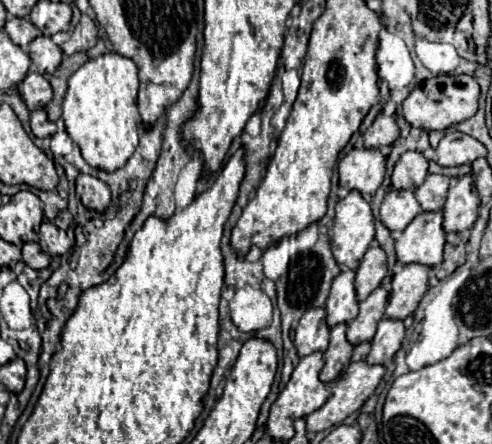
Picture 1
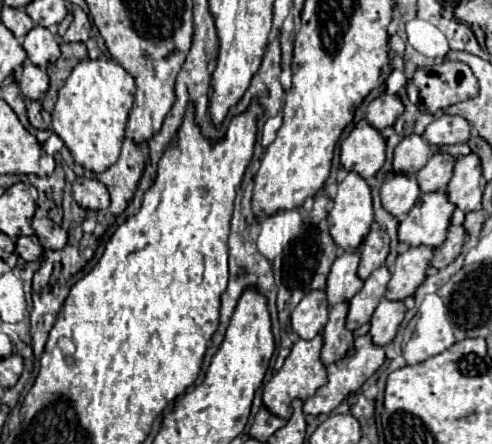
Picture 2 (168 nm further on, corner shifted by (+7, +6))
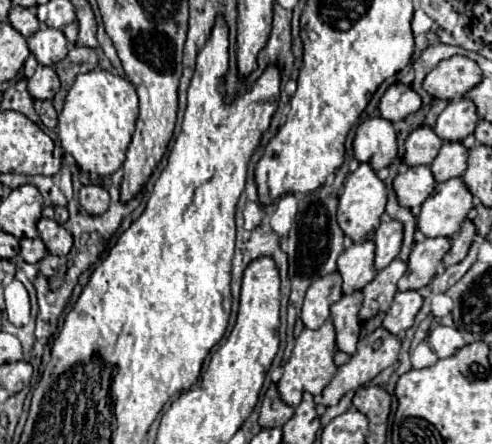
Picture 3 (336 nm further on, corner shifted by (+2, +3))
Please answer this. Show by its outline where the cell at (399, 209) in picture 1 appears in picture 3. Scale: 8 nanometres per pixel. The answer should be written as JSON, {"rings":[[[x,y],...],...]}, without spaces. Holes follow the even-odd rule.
{"rings":[[[426,165],[408,167],[406,173],[400,173],[394,179],[394,191],[396,191],[398,203],[408,209],[422,205],[432,195],[434,187],[436,187],[436,181]]]}

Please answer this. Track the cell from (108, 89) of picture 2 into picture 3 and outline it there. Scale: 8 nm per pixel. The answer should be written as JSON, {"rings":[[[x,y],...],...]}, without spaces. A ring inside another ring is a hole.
{"rings":[[[96,67],[78,75],[70,87],[64,109],[58,115],[58,139],[62,147],[76,159],[80,169],[106,177],[118,171],[126,159],[136,115],[138,95],[134,85],[126,77]]]}

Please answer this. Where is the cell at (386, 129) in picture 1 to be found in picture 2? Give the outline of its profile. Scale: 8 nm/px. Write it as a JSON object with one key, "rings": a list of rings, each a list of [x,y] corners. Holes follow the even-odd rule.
{"rings":[[[381,94],[377,96],[369,106],[365,118],[369,120],[371,126],[375,126],[379,132],[387,126],[393,126],[393,122],[405,112],[405,106],[399,96],[393,94]]]}

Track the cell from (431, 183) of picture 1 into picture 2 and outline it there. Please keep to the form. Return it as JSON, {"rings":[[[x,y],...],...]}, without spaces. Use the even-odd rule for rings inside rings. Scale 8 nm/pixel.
{"rings":[[[445,152],[433,154],[429,162],[417,172],[421,192],[445,190],[445,186],[453,176],[453,164],[455,164],[455,158],[451,154],[445,154]]]}

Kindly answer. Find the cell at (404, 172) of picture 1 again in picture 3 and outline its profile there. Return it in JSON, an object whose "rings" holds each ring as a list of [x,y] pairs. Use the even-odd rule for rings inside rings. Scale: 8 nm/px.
{"rings":[[[418,127],[406,139],[404,163],[410,167],[430,165],[434,161],[434,157],[438,155],[440,147],[442,147],[442,141],[430,127]]]}

